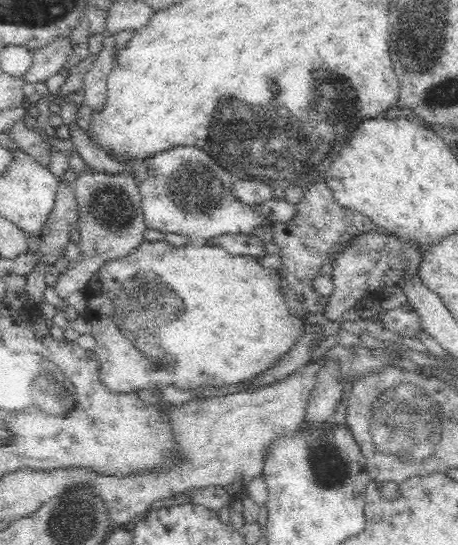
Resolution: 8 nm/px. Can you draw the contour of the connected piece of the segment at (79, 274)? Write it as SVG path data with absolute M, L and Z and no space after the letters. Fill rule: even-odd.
M90 169L90 171L79 174L72 185L74 186L79 212L75 226L80 238L78 242L79 256L70 261L67 269L65 272L61 272L54 286L58 296L66 299L76 290L85 291L90 276L97 272L101 265L118 258L125 258L125 256L131 254L146 240L143 232L148 228L142 207L142 196L135 180L119 173L111 175Z

